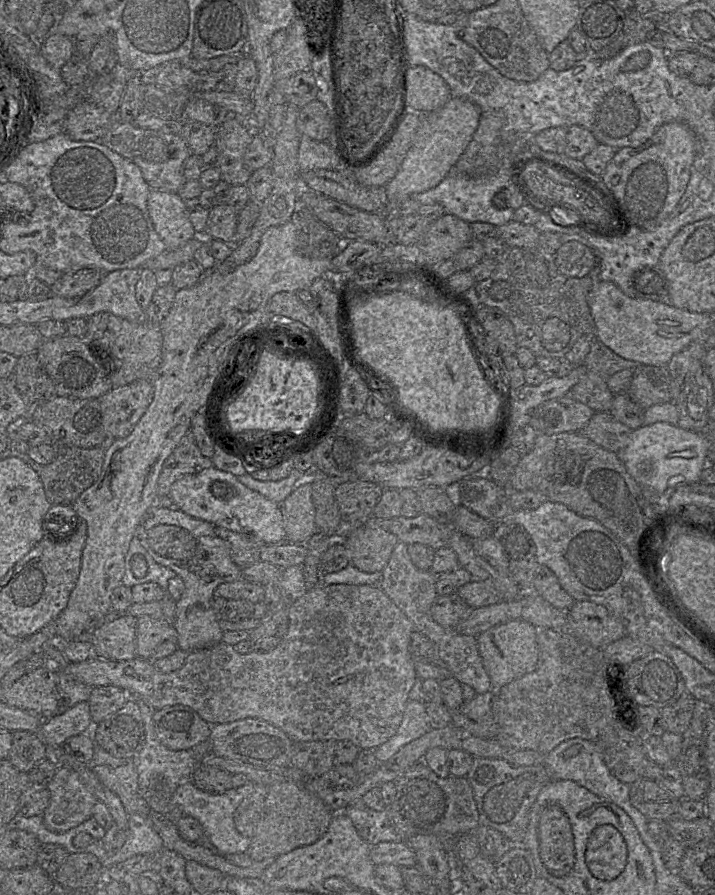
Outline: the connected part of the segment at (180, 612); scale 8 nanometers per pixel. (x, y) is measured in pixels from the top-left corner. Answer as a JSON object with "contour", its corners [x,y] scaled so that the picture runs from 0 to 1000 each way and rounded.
{"contour":[[[215,563],[200,575],[189,599],[221,630],[245,639],[257,651],[241,693],[249,725],[266,728],[310,716],[305,685],[294,678],[292,670],[303,655],[334,648],[338,635],[326,628],[319,608],[302,597],[302,589],[262,575],[243,563],[241,566]]]}

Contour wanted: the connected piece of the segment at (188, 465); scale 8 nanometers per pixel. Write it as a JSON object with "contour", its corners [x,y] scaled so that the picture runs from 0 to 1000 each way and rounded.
{"contour":[[[264,482],[229,515],[220,539],[220,553],[235,554],[241,541],[250,534],[297,521],[295,512],[281,507]]]}

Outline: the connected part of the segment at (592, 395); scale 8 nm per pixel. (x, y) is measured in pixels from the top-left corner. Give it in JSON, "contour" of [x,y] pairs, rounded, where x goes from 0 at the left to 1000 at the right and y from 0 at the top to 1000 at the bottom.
{"contour":[[[831,379],[815,408],[818,419],[792,442],[821,453],[831,460],[852,460],[860,441],[850,434],[850,423],[866,415],[888,412],[897,407],[864,398],[839,380]]]}

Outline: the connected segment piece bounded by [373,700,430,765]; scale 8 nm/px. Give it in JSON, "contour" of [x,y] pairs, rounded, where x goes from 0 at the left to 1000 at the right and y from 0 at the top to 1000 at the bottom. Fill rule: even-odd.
{"contour":[[[572,782],[554,820],[522,839],[529,854],[541,851],[562,835],[587,825],[600,816],[596,785]]]}

